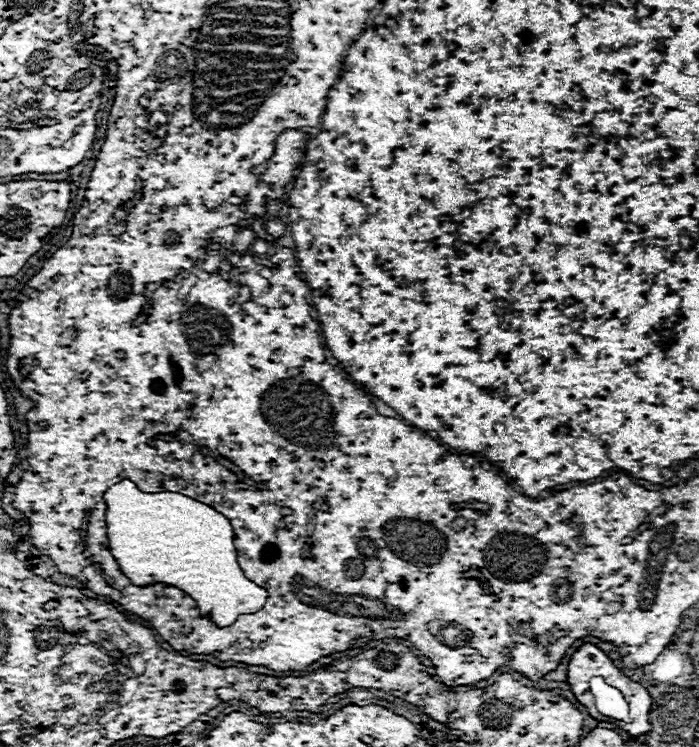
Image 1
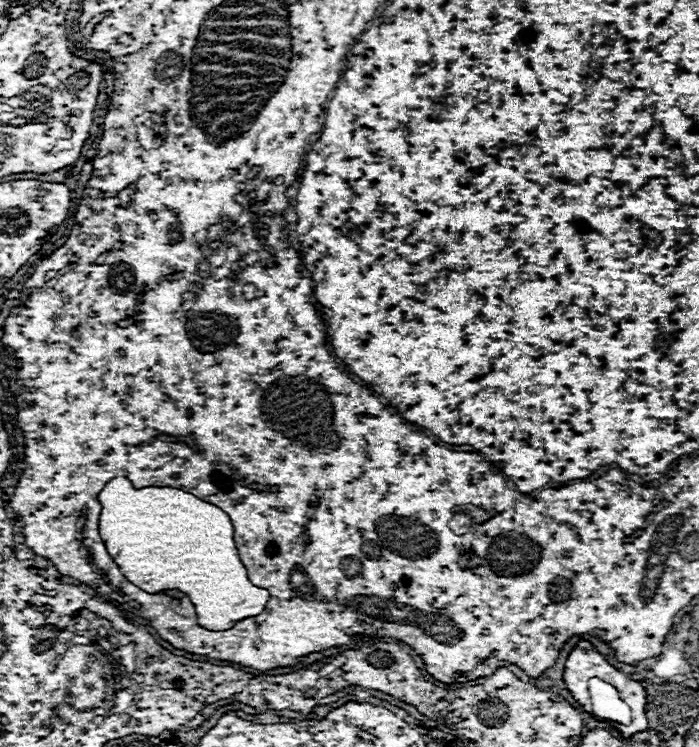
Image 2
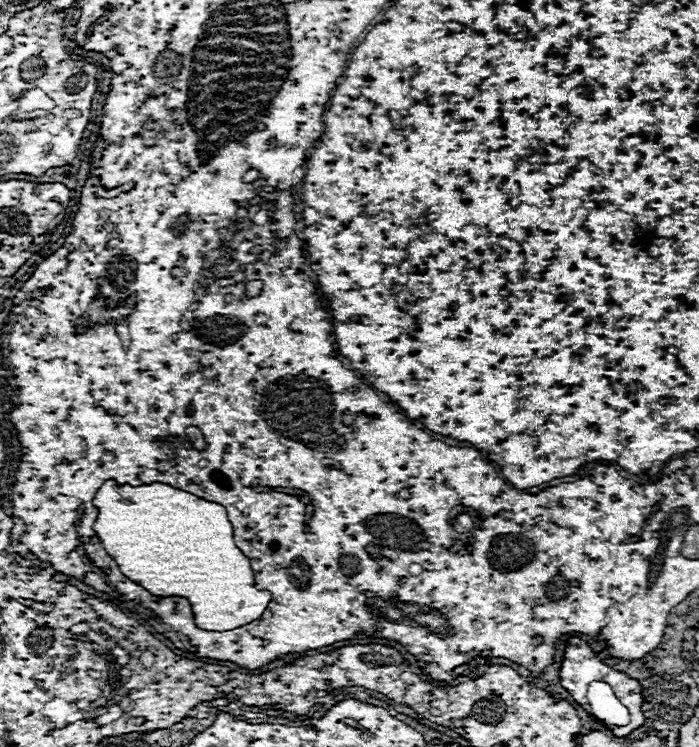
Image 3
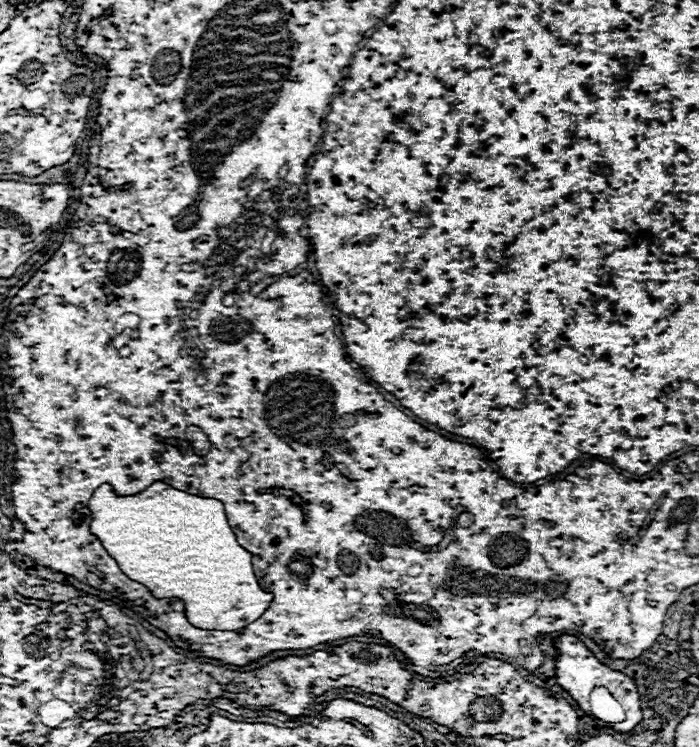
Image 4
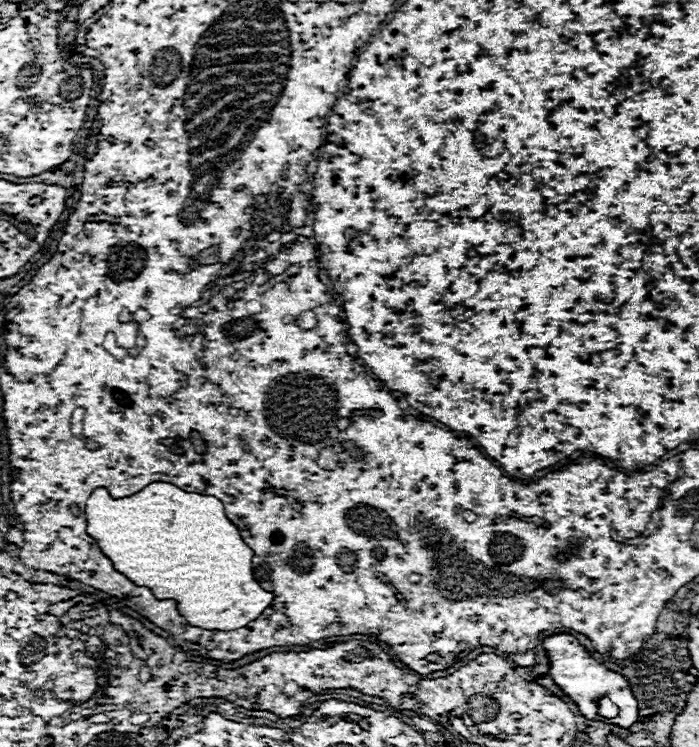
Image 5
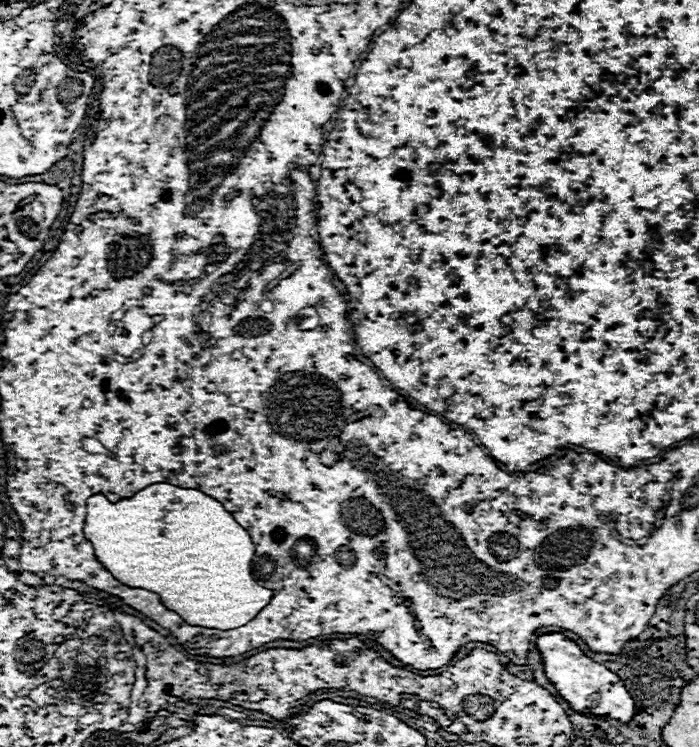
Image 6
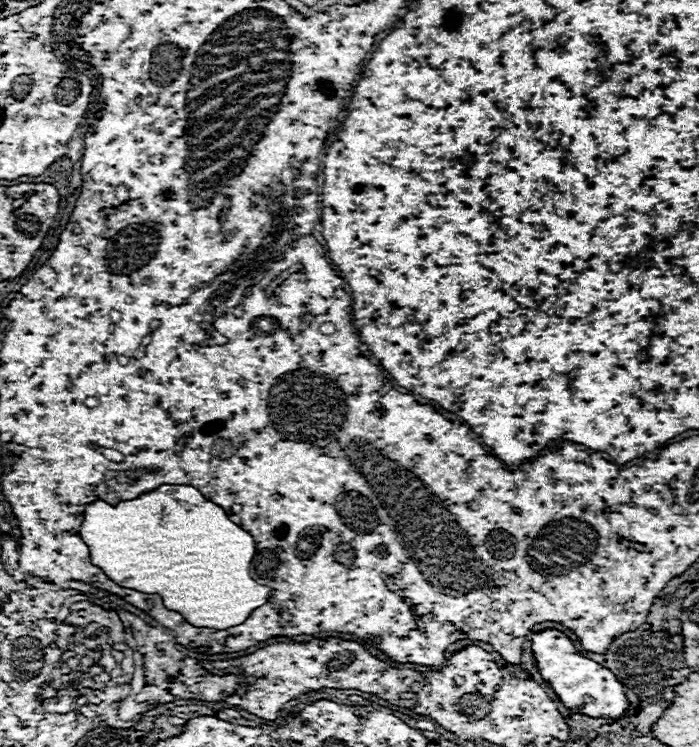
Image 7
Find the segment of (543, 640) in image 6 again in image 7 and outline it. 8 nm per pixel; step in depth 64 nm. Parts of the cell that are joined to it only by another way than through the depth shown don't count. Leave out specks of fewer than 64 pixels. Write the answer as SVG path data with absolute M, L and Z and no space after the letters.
M546 628L532 634L532 652L540 676L552 686L558 700L576 714L586 714L590 718L620 718L628 708L628 698L624 696L622 684L616 676L602 664L576 652L574 644L558 630Z

